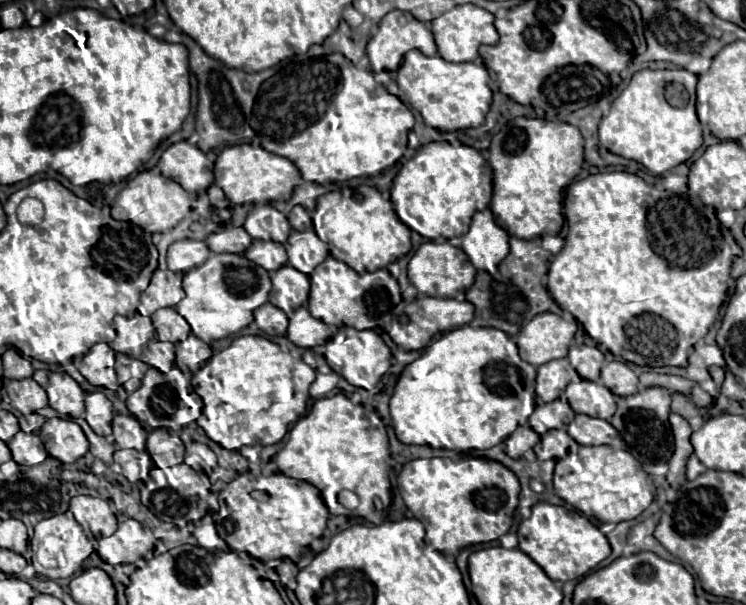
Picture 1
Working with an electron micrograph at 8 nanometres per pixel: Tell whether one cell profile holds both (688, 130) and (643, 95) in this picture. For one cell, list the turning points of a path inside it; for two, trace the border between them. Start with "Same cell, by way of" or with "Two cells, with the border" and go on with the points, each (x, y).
Same cell, by way of (666, 111)

